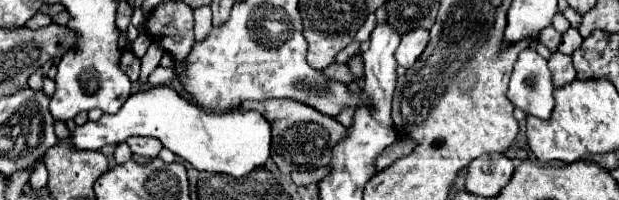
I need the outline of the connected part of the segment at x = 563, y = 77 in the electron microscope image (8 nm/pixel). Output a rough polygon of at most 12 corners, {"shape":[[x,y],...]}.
{"shape":[[553,52],[549,70],[555,88],[575,80],[571,56]]}

